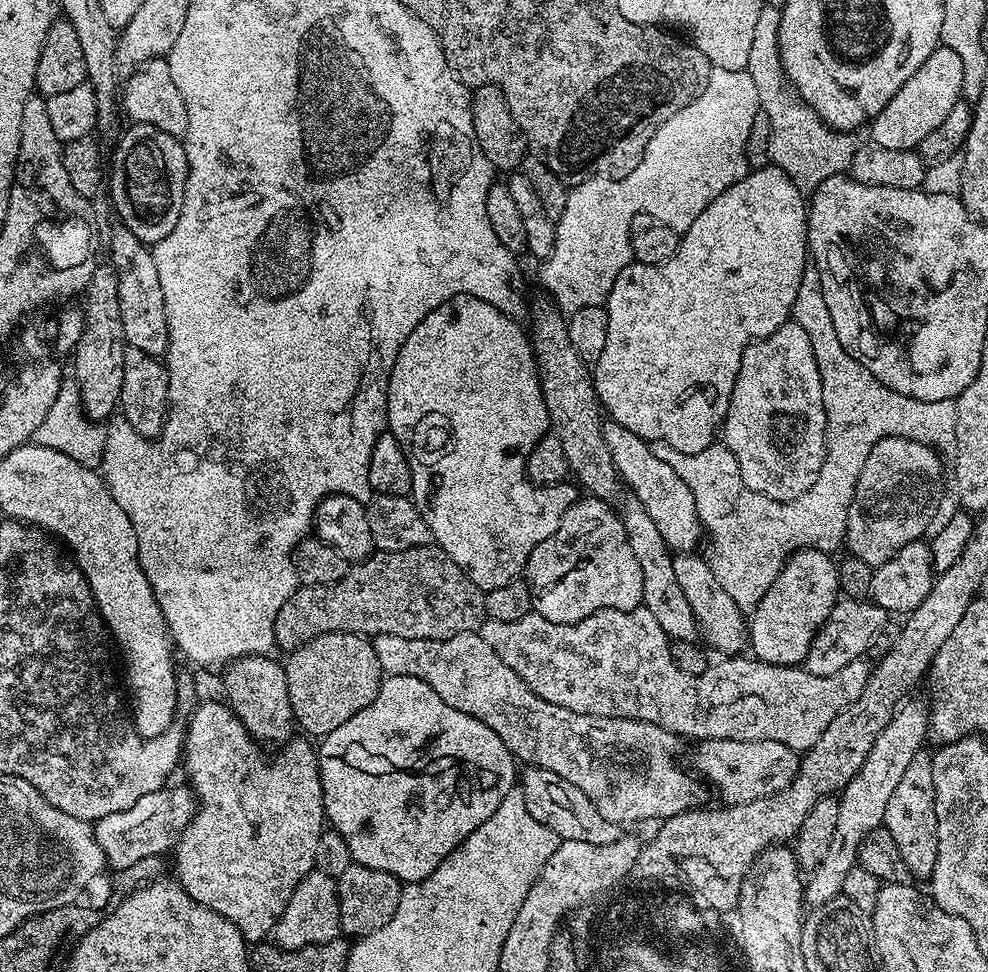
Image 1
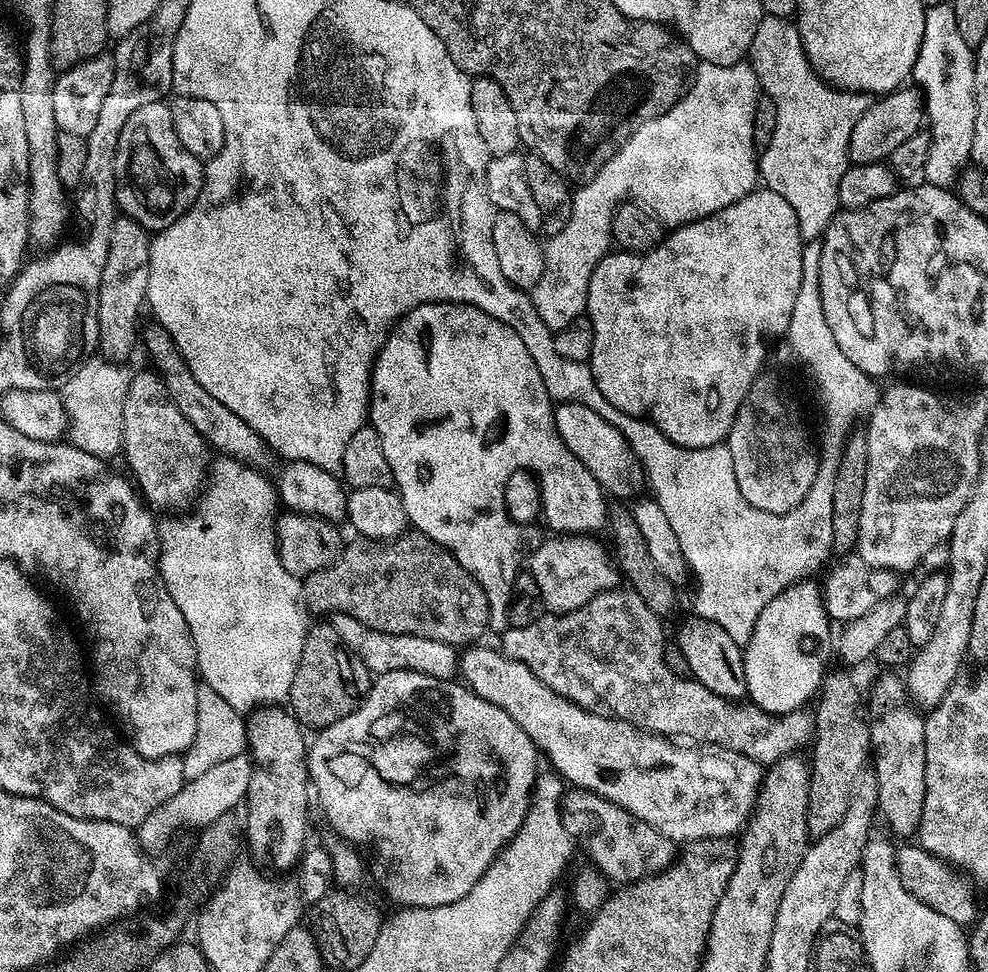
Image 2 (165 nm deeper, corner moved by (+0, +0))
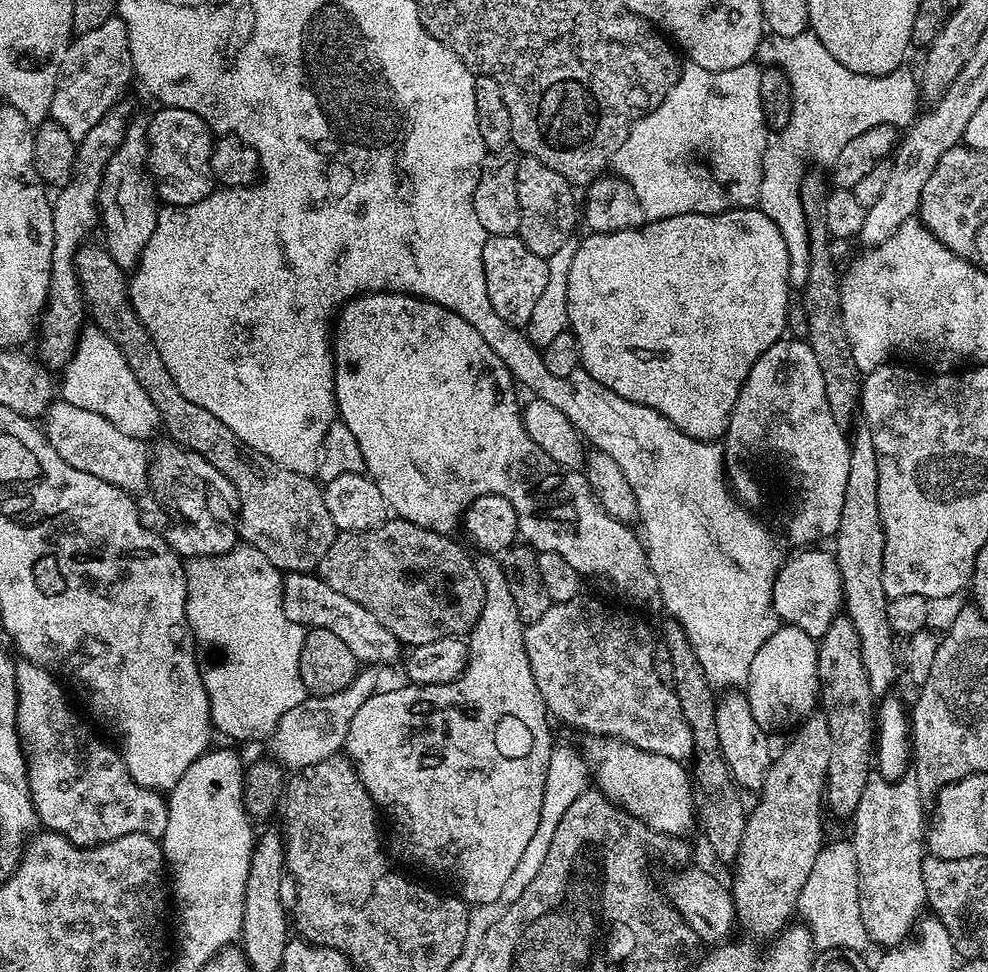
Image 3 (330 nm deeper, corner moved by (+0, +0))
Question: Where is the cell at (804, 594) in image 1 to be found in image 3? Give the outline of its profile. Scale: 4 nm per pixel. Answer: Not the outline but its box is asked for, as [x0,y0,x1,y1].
[746,627,820,734]

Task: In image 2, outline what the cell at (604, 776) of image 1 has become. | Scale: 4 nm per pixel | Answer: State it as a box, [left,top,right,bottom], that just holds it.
[330,612,458,680]

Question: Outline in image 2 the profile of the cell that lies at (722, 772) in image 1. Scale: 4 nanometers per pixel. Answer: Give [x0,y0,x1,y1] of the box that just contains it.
[458,646,762,846]

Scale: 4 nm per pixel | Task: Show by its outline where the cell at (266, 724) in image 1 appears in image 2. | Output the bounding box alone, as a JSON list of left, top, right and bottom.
[244,707,310,870]

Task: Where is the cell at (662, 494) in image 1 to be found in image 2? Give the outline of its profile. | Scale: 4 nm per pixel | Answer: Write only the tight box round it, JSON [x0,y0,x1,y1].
[552,402,638,496]

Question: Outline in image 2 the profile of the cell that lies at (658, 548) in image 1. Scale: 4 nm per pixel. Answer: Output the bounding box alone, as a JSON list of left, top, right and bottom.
[674,615,748,702]

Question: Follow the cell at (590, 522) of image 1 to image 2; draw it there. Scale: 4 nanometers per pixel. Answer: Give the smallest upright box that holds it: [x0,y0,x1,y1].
[526,535,618,614]

